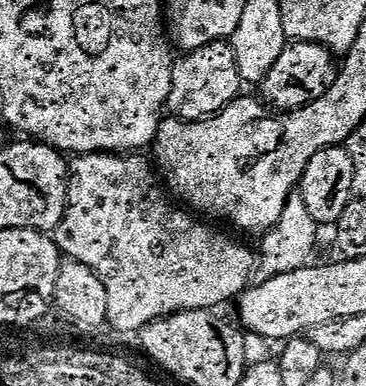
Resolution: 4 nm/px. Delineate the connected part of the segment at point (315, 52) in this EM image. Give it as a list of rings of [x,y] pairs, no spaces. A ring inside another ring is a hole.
[[[289,41],[277,58],[276,64],[272,66],[266,77],[261,81],[261,97],[267,105],[284,112],[294,112],[309,107],[313,101],[318,101],[327,94],[329,88],[338,78],[340,67],[337,66],[335,53],[324,44],[315,41]]]

